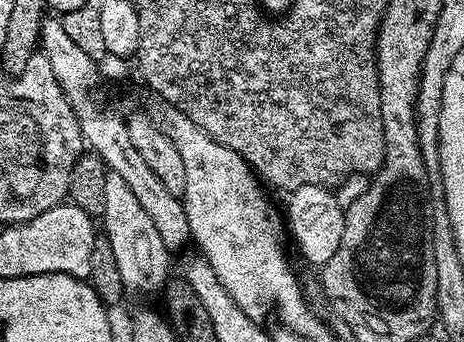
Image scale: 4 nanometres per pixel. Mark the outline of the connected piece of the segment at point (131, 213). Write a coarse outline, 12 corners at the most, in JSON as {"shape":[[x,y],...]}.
{"shape":[[108,172],[102,232],[128,290],[155,293],[172,254],[121,175]]}

